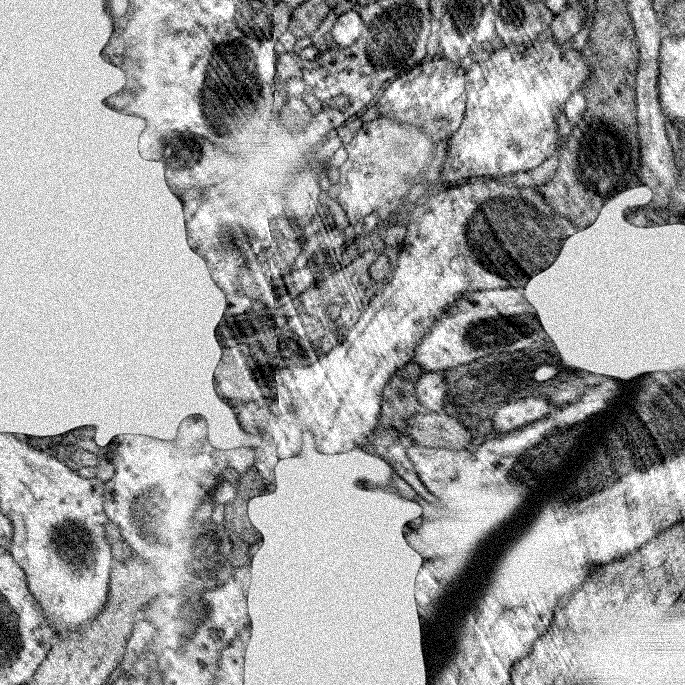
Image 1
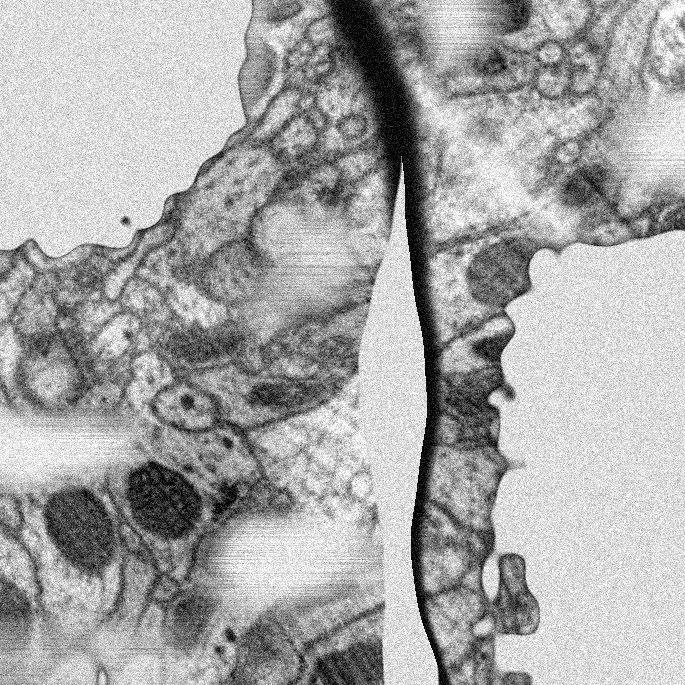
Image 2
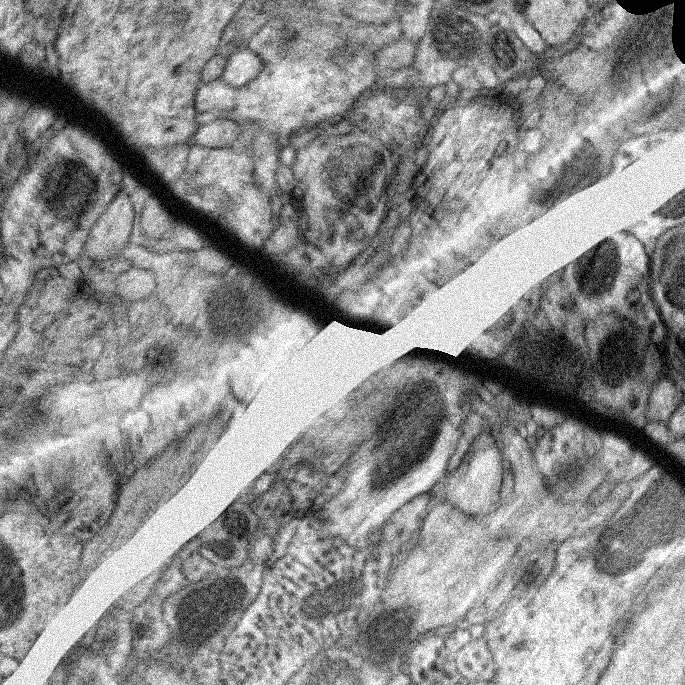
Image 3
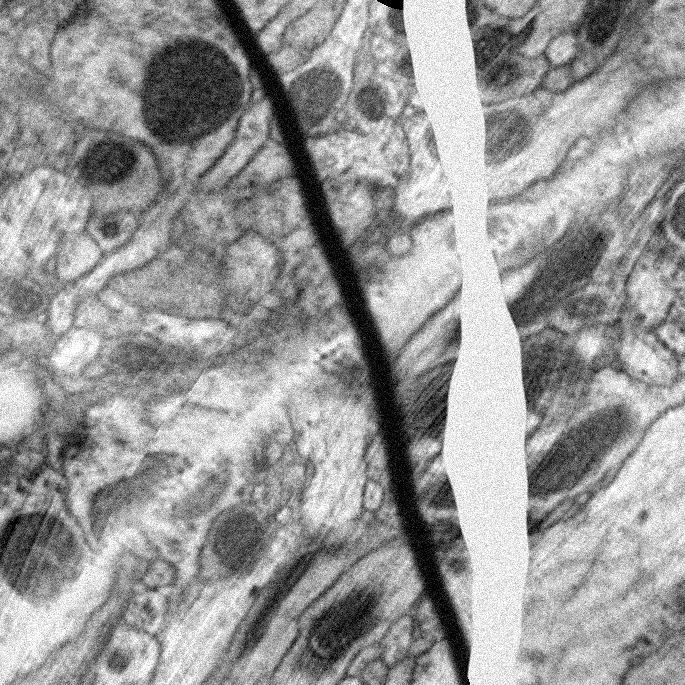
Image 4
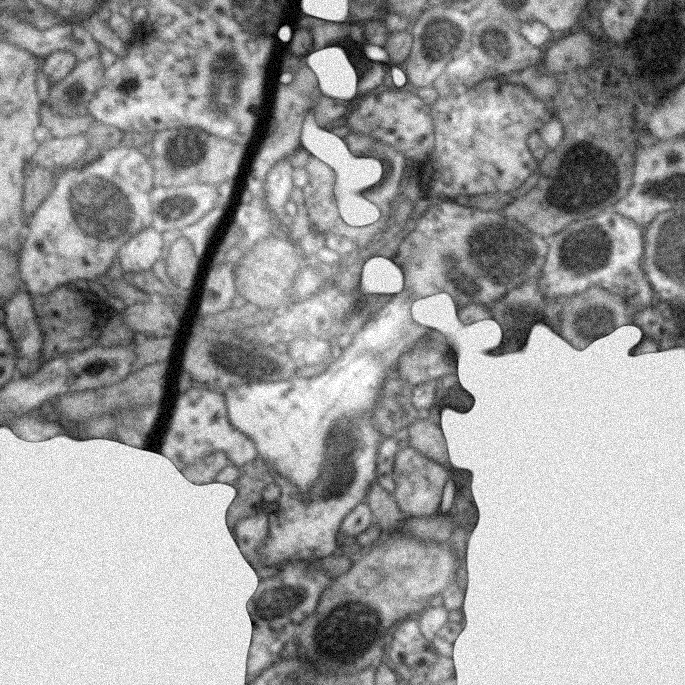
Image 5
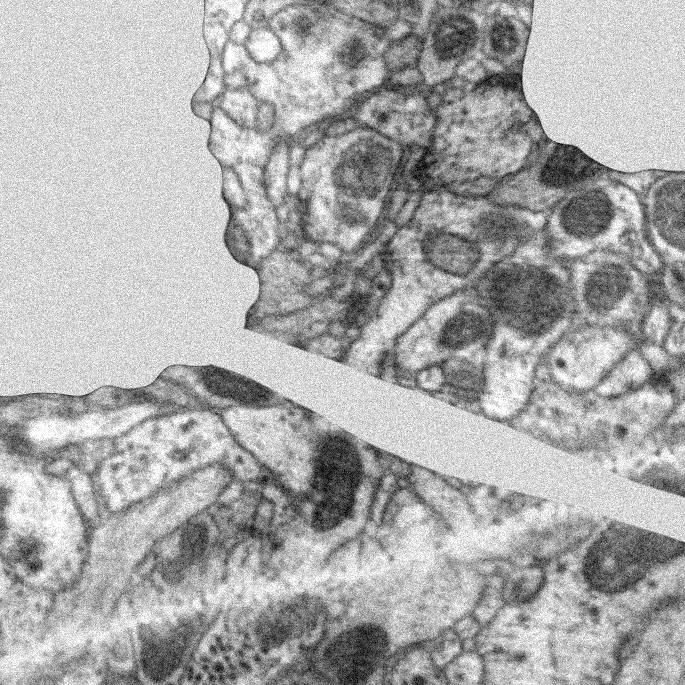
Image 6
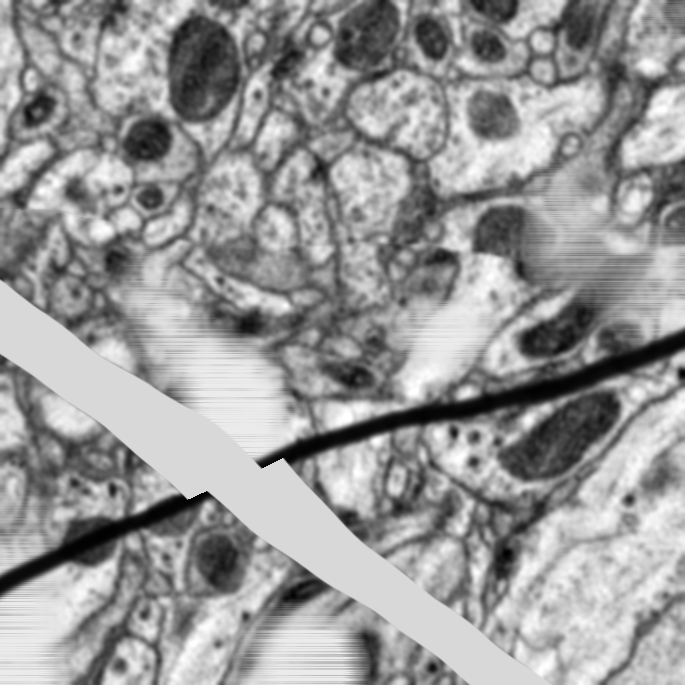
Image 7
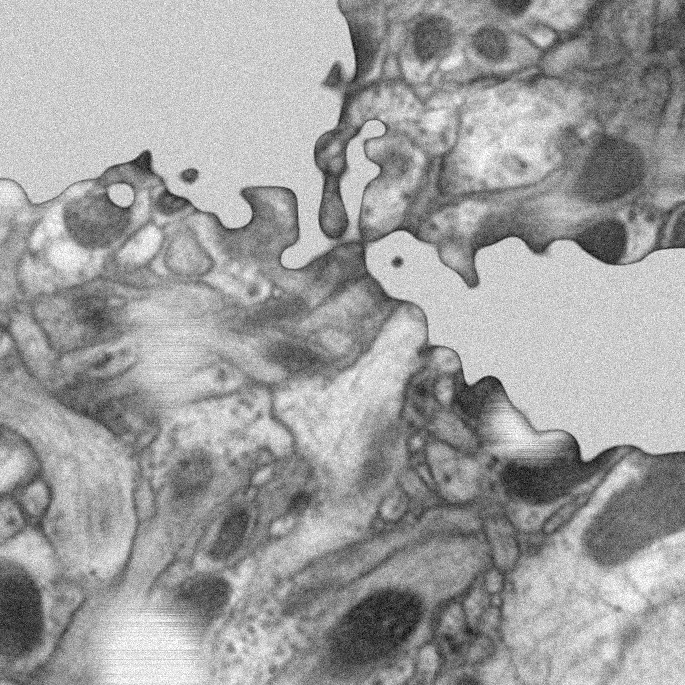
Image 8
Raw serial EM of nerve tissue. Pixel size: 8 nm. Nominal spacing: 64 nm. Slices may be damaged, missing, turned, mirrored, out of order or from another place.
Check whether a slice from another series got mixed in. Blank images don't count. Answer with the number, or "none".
none

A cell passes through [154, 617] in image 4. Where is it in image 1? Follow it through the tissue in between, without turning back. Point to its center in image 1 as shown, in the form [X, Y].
[136, 664]

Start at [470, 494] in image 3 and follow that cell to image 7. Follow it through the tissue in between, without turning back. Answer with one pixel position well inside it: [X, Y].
[517, 465]

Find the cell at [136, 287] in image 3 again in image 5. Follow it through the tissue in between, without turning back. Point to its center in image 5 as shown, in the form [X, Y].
[153, 319]

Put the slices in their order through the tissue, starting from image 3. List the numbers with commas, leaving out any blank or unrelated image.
3, 6, 5, 8, 1, 2, 7, 4

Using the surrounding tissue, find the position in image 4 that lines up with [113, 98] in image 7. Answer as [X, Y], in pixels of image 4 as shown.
[68, 108]

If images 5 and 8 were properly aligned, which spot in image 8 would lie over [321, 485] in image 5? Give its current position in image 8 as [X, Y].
[359, 476]

